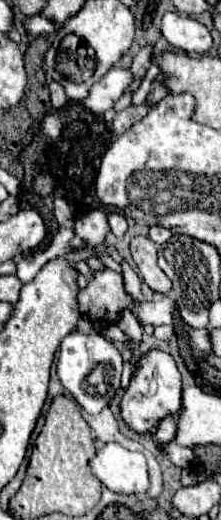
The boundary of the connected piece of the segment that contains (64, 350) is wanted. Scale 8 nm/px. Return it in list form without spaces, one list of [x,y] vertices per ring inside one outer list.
[[[69,333],[59,347],[59,359],[57,359],[57,377],[61,381],[61,385],[73,395],[73,399],[87,411],[87,413],[99,413],[103,407],[109,405],[111,395],[89,395],[85,391],[85,377],[91,373],[91,369],[99,363],[111,363],[113,365],[113,393],[117,391],[117,381],[121,377],[121,369],[123,369],[123,359],[121,353],[113,347],[111,341],[107,341],[103,335],[95,333],[95,335],[83,335],[83,333]]]

